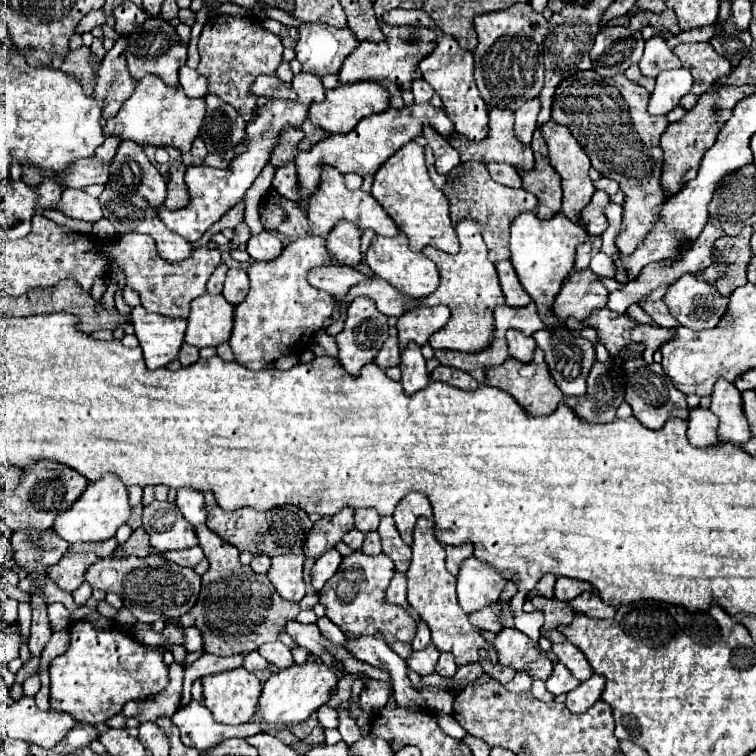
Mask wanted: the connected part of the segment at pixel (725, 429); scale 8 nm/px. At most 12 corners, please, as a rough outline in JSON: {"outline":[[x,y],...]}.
{"outline":[[725,378],[715,382],[711,412],[721,442],[751,438],[741,392]]}

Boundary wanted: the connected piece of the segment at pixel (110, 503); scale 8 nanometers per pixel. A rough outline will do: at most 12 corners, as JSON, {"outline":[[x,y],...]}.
{"outline":[[115,474],[89,484],[53,530],[71,544],[107,540],[131,514]]}

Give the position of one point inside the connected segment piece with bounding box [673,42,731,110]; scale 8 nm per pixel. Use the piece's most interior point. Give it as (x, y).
(700, 59)

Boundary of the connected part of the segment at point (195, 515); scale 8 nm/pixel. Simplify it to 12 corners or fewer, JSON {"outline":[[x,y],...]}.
{"outline":[[177,490],[177,508],[191,526],[207,520],[203,494]]}

